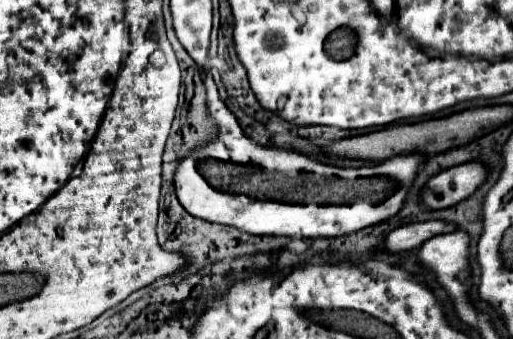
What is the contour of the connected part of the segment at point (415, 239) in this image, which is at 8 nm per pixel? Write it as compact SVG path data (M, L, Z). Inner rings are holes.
M429 220L429 222L419 222L419 224L407 224L397 230L393 230L385 238L385 250L389 252L403 252L403 250L413 250L431 240L437 234L453 232L457 230L457 224L445 222L445 220Z

